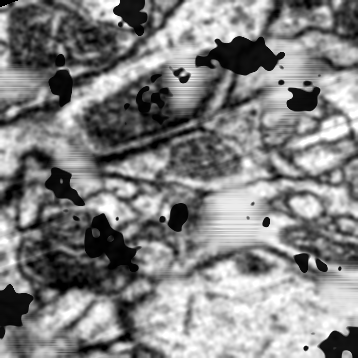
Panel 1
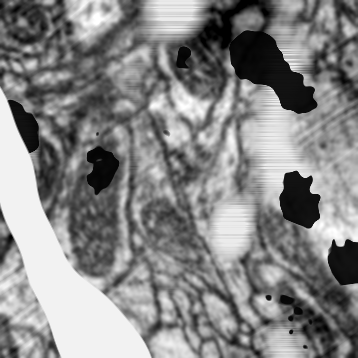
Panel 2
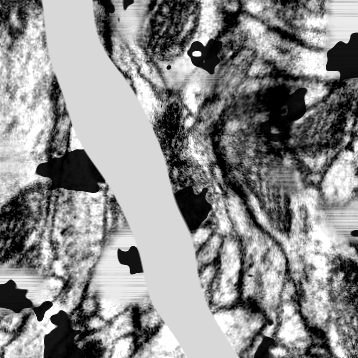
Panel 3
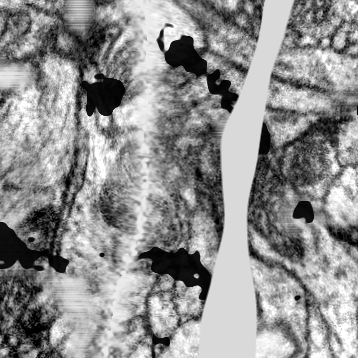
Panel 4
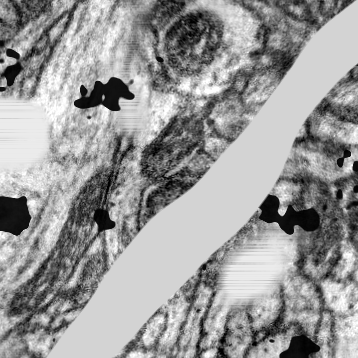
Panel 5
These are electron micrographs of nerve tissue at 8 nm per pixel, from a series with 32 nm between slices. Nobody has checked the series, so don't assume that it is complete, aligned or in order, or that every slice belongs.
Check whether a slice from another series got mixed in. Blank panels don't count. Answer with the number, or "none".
none

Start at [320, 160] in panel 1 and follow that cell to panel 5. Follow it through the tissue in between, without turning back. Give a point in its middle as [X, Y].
[214, 322]

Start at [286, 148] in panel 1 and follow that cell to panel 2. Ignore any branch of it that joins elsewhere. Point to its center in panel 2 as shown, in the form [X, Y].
[209, 351]

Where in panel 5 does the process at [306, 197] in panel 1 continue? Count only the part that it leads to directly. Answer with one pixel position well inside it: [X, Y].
[156, 327]

